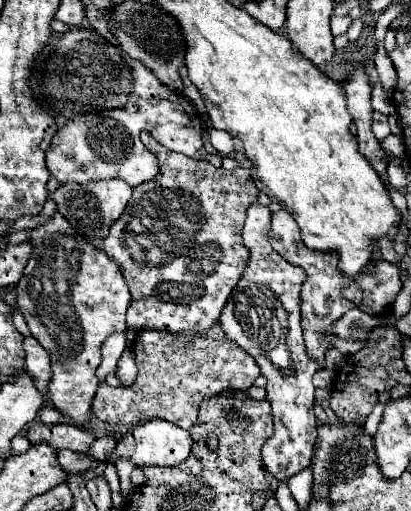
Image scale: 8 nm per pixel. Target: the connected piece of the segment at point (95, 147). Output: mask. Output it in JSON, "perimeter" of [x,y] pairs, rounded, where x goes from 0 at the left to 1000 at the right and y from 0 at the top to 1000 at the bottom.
{"perimeter":[[[297,104],[297,112],[321,135],[326,162],[311,202],[292,213],[190,225],[156,241],[156,249],[131,264],[112,295],[112,327],[141,350],[141,362],[209,362],[243,350],[297,350],[316,366],[331,366],[350,354],[365,354],[382,342],[377,333],[384,329],[384,315],[341,276],[341,260],[350,252],[360,252],[370,268],[380,268],[399,288],[428,299],[448,299],[467,311],[496,311],[511,315],[521,327],[540,327],[540,307],[516,307],[501,299],[491,280],[487,233],[457,205],[448,205],[457,198],[423,198],[418,178],[404,174],[345,119],[321,115],[307,104]]]}

